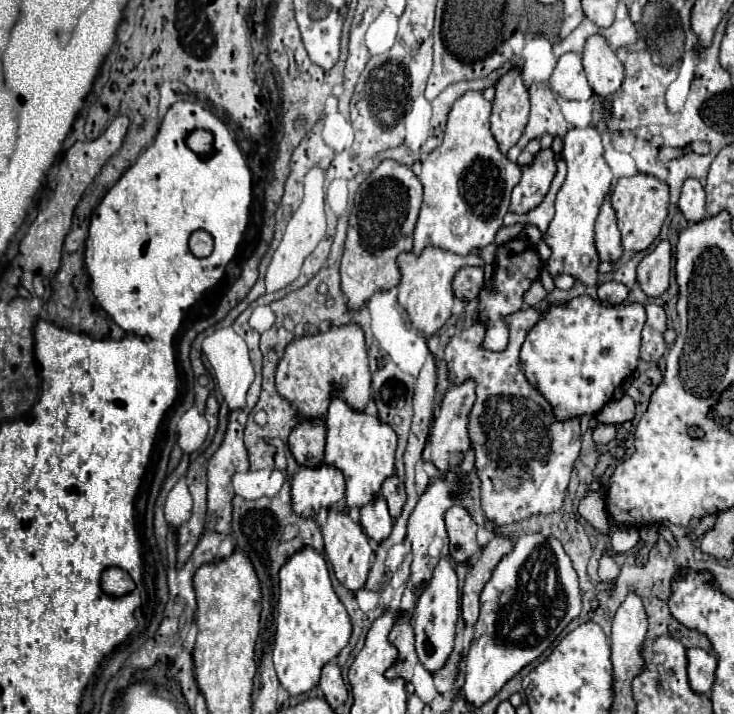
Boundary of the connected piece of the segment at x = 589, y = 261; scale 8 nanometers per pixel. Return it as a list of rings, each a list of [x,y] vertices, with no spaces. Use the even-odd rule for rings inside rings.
[[[595,127],[571,129],[563,139],[563,157],[567,163],[567,179],[561,185],[555,201],[555,217],[545,231],[545,243],[551,247],[551,257],[547,261],[549,273],[553,277],[567,273],[575,281],[593,287],[599,277],[599,255],[593,239],[593,225],[599,215],[599,207],[611,189],[613,173],[603,157],[601,137]]]

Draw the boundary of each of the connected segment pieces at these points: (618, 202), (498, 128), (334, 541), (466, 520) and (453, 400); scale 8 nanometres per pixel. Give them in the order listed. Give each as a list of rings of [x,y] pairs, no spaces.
[[[639,173],[635,177],[623,177],[613,187],[611,203],[613,203],[613,209],[617,211],[623,249],[625,251],[645,251],[657,239],[661,225],[667,217],[669,187],[667,187],[667,183],[659,181],[653,175]]]
[[[519,71],[503,75],[495,87],[495,101],[491,113],[491,133],[499,145],[499,151],[507,151],[519,141],[529,119],[529,95]]]
[[[335,509],[329,511],[327,523],[321,531],[323,531],[323,539],[325,539],[325,553],[333,565],[335,577],[341,581],[341,585],[345,585],[349,591],[355,593],[357,589],[361,589],[365,585],[367,573],[371,569],[373,549],[369,545],[369,537],[363,533],[361,525],[351,521],[351,517],[347,513],[339,513]]]
[[[455,505],[447,511],[445,523],[447,523],[447,533],[449,533],[451,557],[457,563],[469,563],[473,555],[479,553],[479,545],[475,539],[477,523],[461,505]]]
[[[467,379],[459,385],[449,385],[449,389],[443,395],[439,415],[431,429],[433,443],[431,443],[431,457],[429,457],[441,471],[447,471],[447,469],[459,465],[463,461],[465,451],[469,449],[469,409],[473,409],[475,387],[477,387],[475,381]]]

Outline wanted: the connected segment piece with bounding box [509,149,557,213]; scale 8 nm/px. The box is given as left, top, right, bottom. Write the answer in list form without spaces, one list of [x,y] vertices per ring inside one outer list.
[[[539,151],[535,157],[535,163],[529,167],[523,167],[523,177],[519,185],[513,189],[511,195],[511,211],[515,213],[527,213],[533,211],[549,191],[549,185],[555,177],[555,161],[553,161],[553,151]]]

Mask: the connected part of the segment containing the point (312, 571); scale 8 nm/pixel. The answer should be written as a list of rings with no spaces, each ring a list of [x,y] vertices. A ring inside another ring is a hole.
[[[305,547],[289,557],[279,573],[279,579],[281,597],[273,663],[281,687],[291,697],[297,697],[311,691],[319,683],[323,665],[337,659],[341,649],[349,643],[351,621],[331,587],[325,559],[311,547]]]

